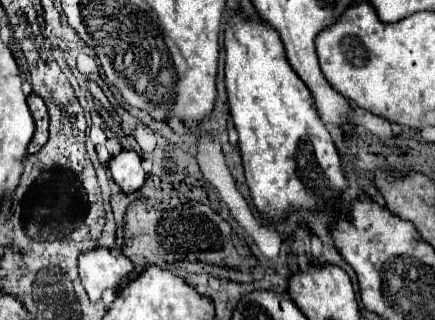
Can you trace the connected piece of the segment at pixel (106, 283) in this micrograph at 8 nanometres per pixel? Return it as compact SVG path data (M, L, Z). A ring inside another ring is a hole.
M95 247L79 255L79 277L91 301L99 301L105 289L117 289L131 273L133 263L107 247Z

